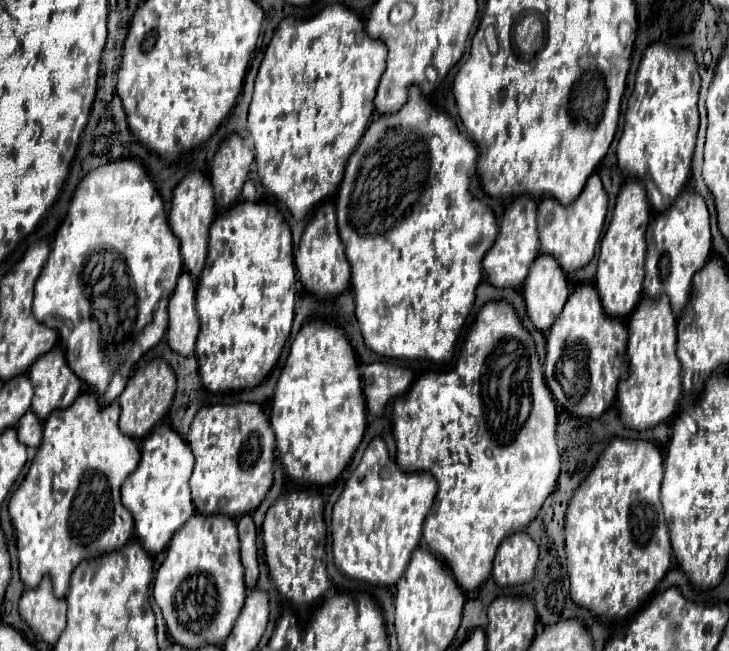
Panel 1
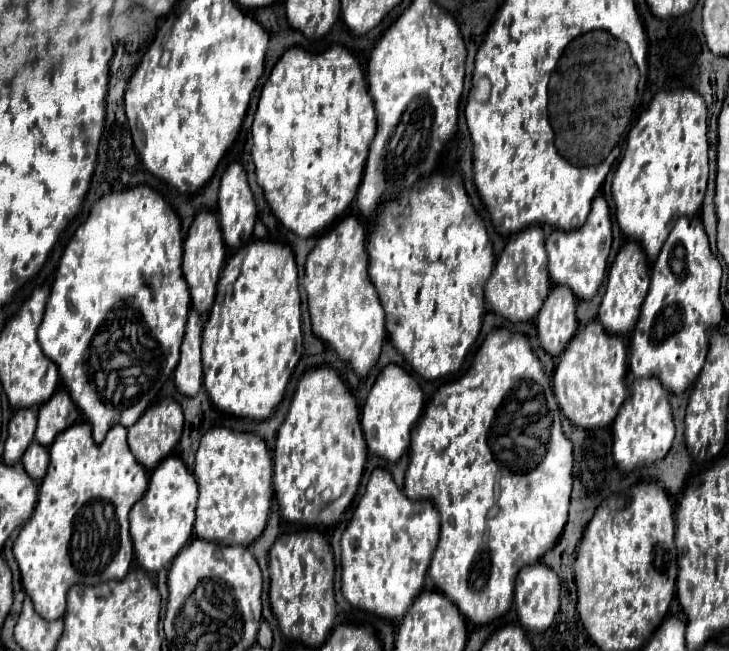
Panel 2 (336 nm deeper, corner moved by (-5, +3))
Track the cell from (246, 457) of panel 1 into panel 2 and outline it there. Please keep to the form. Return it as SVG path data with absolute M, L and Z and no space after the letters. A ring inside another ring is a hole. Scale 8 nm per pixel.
M215 426L199 442L195 454L193 474L199 482L199 502L196 506L195 534L207 542L217 542L225 546L243 544L249 546L255 538L261 536L273 500L273 460L271 450L265 440L253 432L235 432L231 428Z

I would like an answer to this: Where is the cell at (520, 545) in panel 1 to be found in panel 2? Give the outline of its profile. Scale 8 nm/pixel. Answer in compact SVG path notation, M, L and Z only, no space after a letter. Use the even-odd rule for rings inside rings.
M543 562L525 566L517 576L515 608L525 630L545 632L559 610L561 582Z

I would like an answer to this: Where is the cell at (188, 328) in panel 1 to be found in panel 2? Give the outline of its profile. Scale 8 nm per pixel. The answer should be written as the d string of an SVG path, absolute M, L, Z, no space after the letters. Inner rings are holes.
M189 310L187 326L185 326L185 338L181 344L181 360L175 368L175 384L181 394L185 396L195 396L203 384L203 370L201 370L201 354L199 354L199 344L201 344L201 314L197 310Z

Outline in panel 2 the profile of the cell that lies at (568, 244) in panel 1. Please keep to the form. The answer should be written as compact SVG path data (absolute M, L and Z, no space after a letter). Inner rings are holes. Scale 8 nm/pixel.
M601 194L595 196L591 212L587 222L571 232L553 230L547 238L547 258L549 258L549 276L555 284L567 286L573 290L573 294L579 300L589 300L599 290L605 268L607 268L607 256L611 250L611 218L609 218L609 206Z

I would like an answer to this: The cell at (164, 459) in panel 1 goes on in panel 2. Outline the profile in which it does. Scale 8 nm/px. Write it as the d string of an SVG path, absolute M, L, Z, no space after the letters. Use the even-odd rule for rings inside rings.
M177 456L163 458L149 474L149 488L135 502L131 520L131 538L135 548L135 560L145 572L157 572L167 566L179 550L191 540L195 506L199 498L199 486L191 470Z

